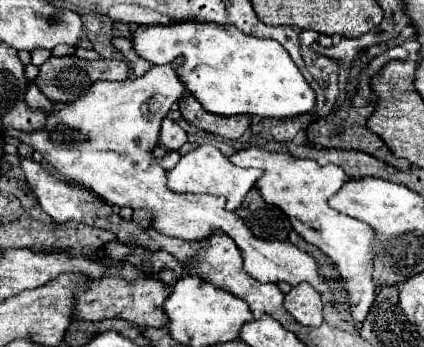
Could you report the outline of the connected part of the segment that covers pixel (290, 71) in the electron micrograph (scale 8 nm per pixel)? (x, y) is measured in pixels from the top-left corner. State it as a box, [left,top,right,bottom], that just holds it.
[133,21,315,119]

